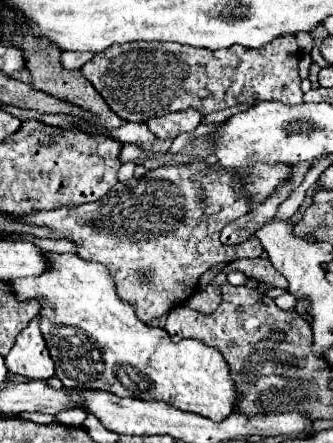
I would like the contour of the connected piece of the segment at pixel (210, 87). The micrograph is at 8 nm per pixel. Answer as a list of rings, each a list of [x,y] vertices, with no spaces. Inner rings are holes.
[[[283,34],[273,38],[263,48],[241,48],[233,46],[227,50],[211,52],[207,48],[183,48],[175,42],[129,42],[121,46],[111,46],[89,60],[81,74],[93,84],[93,88],[103,96],[109,108],[129,122],[145,122],[155,116],[165,116],[171,112],[195,108],[201,114],[219,112],[239,104],[255,104],[261,100],[275,100],[283,104],[301,104],[301,78],[299,78],[299,46],[293,34]]]

